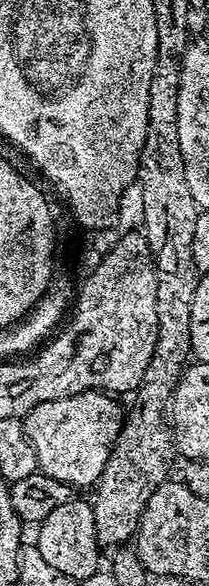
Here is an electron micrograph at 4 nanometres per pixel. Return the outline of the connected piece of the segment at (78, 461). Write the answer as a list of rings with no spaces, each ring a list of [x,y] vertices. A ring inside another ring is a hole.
[[[88,390],[63,400],[41,402],[23,419],[25,437],[37,454],[40,473],[66,482],[70,488],[92,487],[98,480],[121,431],[123,406],[99,390]]]

